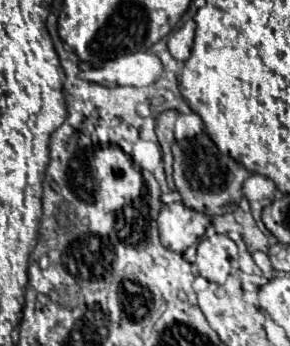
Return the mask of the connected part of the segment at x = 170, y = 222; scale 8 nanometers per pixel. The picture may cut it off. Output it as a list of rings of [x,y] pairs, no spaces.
[[[183,203],[163,205],[157,217],[163,247],[177,253],[183,253],[187,247],[195,245],[207,231],[209,223],[211,219],[207,215],[193,211]]]

